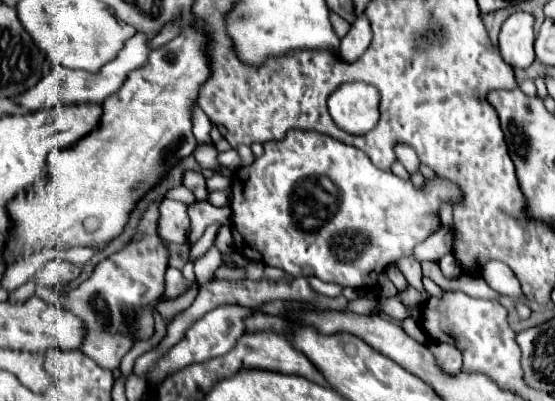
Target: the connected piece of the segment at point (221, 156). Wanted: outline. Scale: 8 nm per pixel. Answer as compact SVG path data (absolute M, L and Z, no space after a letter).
M234 149L224 151L224 153L218 153L218 161L220 161L224 167L230 167L230 169L240 167L240 155L238 155Z

